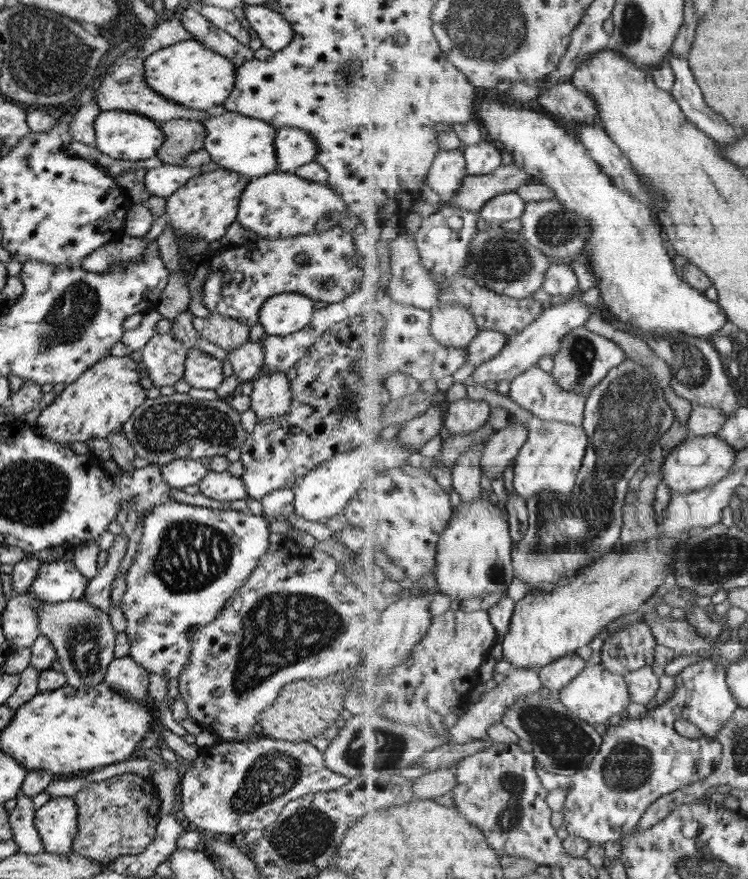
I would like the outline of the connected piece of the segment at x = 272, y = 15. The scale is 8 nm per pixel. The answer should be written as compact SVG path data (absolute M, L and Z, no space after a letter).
M243 4L242 7L245 20L261 41L263 48L274 53L281 50L292 39L291 27L281 13L272 11L264 5Z

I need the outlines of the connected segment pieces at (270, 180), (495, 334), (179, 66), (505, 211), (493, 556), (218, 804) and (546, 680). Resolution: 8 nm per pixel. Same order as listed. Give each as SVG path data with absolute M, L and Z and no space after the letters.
M276 173L250 179L239 197L235 220L258 237L287 238L298 234L320 233L347 224L346 206L332 188L295 174Z
M482 330L466 347L469 364L479 367L491 361L506 347L509 342L504 332L498 330Z
M191 38L153 51L142 62L142 79L153 92L194 110L219 108L232 91L235 71L228 58Z
M511 191L496 197L481 210L480 215L492 225L497 225L505 220L521 218L525 212L527 202L516 191Z
M486 496L475 502L462 501L438 542L437 566L432 576L442 593L459 604L466 598L487 593L506 594L516 576L512 563L514 540L510 533L510 522L505 520L499 506L495 506Z
M261 736L246 742L218 740L210 747L199 748L197 757L189 763L177 787L181 800L179 809L191 824L204 831L214 832L217 838L234 839L254 828L262 830L273 824L280 810L289 801L313 793L329 792L349 782L347 777L329 770L324 765L322 752L308 741L293 743Z
M567 655L540 669L538 676L544 689L560 691L585 670L585 664L587 661L581 656Z

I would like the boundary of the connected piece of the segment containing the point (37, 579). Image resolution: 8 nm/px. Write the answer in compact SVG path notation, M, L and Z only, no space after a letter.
M69 560L41 563L28 592L38 600L59 603L80 598L87 579Z

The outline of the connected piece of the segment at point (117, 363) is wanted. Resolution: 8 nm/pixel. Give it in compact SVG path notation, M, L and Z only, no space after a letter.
M107 356L87 368L81 376L65 385L60 394L33 422L39 437L66 446L67 443L85 443L105 439L119 433L124 422L146 400L146 391L139 385L141 379L135 362L126 356Z

